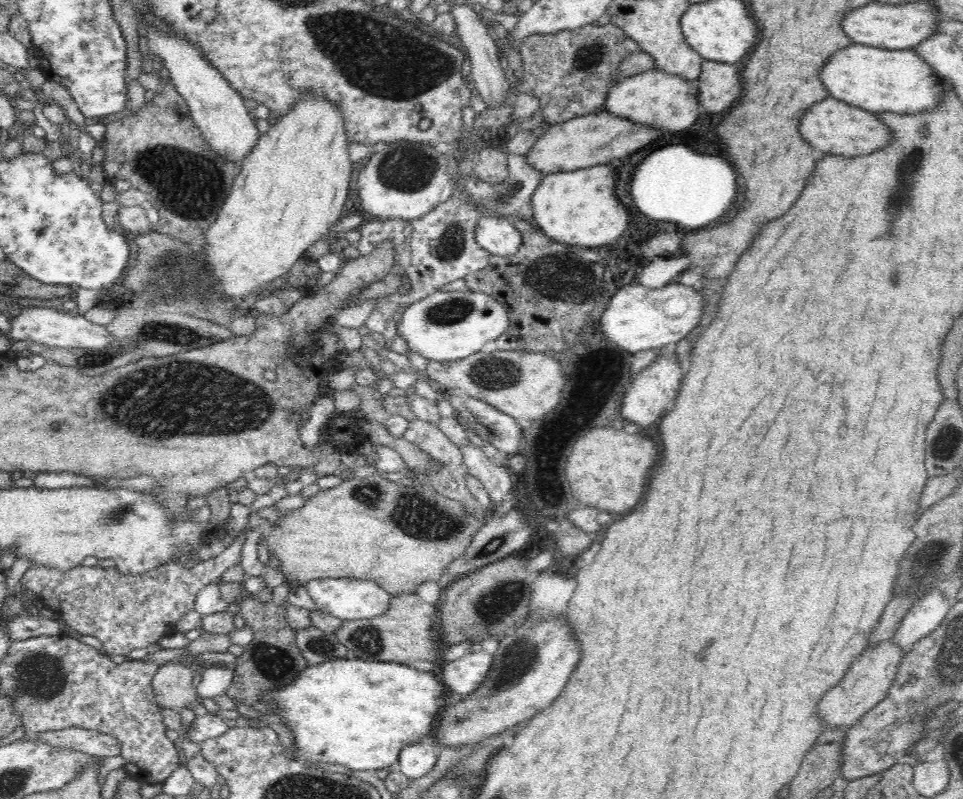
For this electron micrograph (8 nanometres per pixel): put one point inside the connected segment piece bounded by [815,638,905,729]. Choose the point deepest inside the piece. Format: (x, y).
(866, 683)

